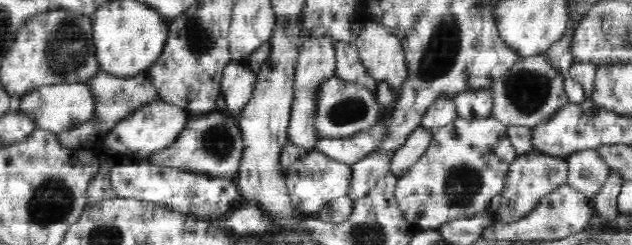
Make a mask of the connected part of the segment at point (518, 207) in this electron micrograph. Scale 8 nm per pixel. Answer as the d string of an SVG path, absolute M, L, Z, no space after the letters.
M538 151L516 156L507 174L507 182L501 193L501 206L496 212L496 218L506 224L530 214L544 197L567 184L569 179L568 162L565 159Z

